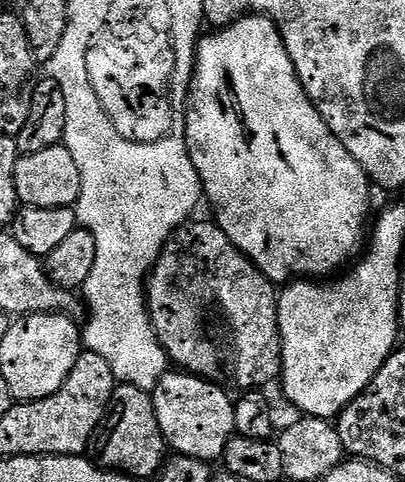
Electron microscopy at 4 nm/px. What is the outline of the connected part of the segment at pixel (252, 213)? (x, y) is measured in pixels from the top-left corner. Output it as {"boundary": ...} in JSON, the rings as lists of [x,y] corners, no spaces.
{"boundary":[[[239,16],[220,30],[213,30],[210,36],[205,34],[200,37],[195,53],[193,79],[189,81],[189,99],[185,101],[185,141],[191,162],[203,185],[204,199],[210,200],[217,211],[215,223],[221,227],[223,234],[227,234],[227,238],[231,238],[233,245],[274,284],[284,286],[298,278],[325,278],[330,274],[340,273],[362,251],[367,240],[367,221],[370,219],[369,175],[363,170],[363,166],[359,166],[359,162],[355,162],[355,158],[351,158],[351,154],[347,154],[343,142],[339,142],[339,138],[331,134],[327,122],[309,101],[308,94],[299,82],[295,66],[287,54],[287,46],[277,29],[277,23],[269,16]]]}

